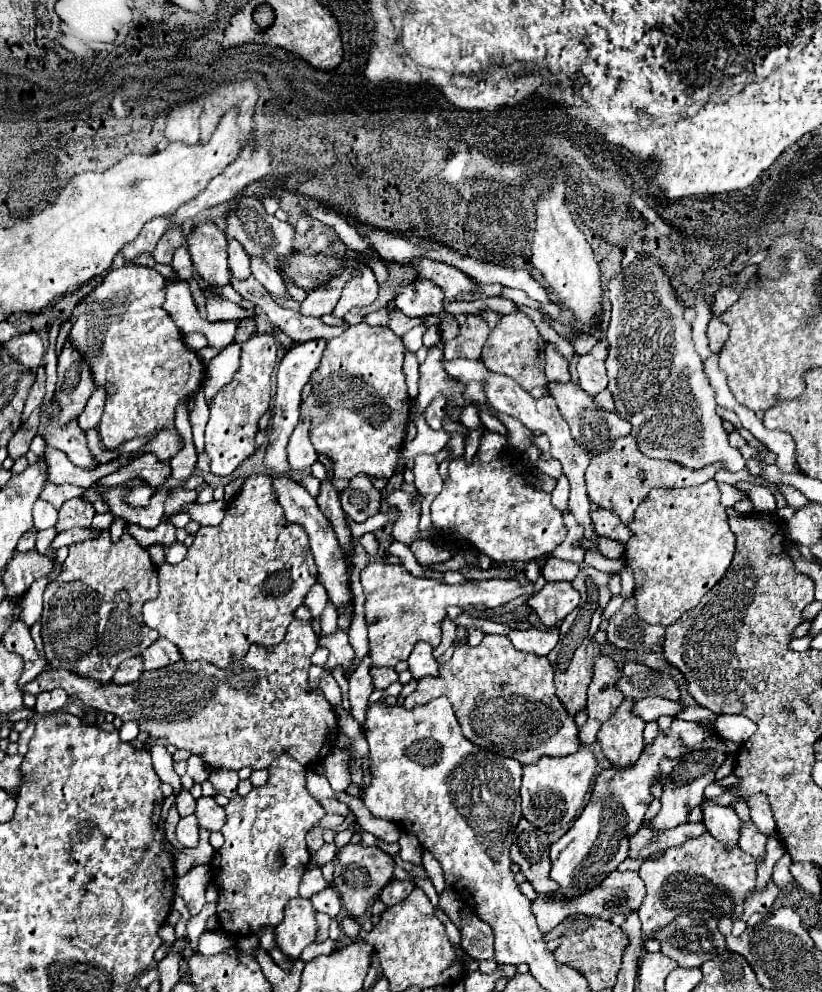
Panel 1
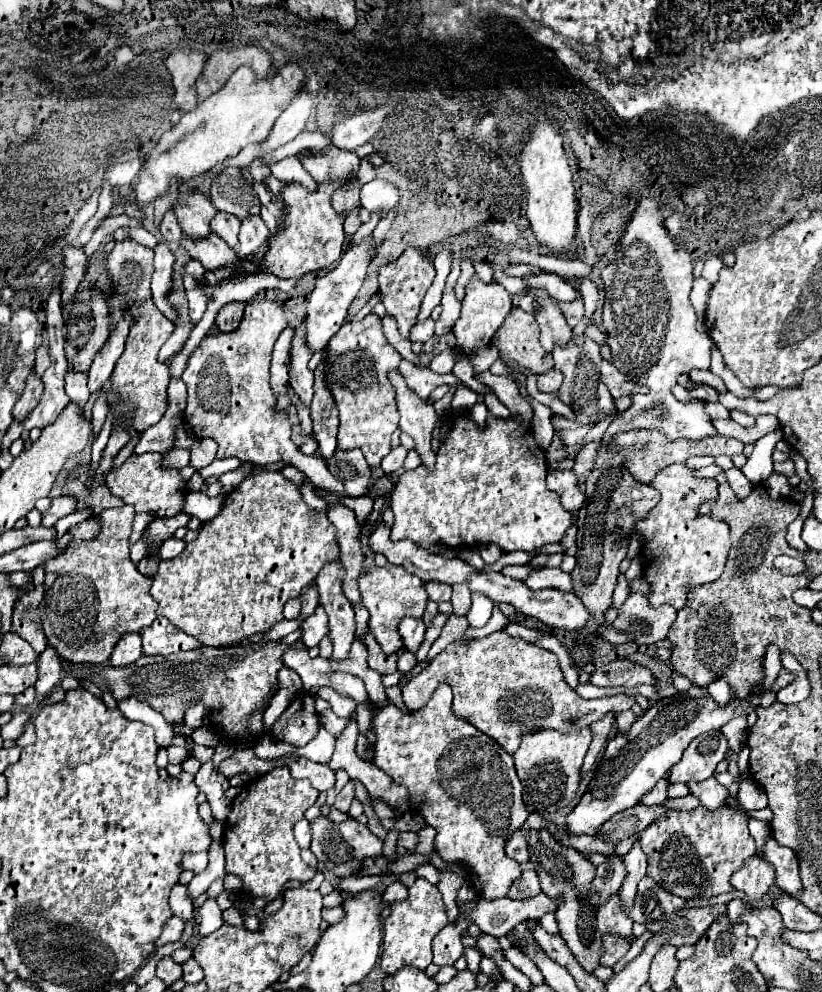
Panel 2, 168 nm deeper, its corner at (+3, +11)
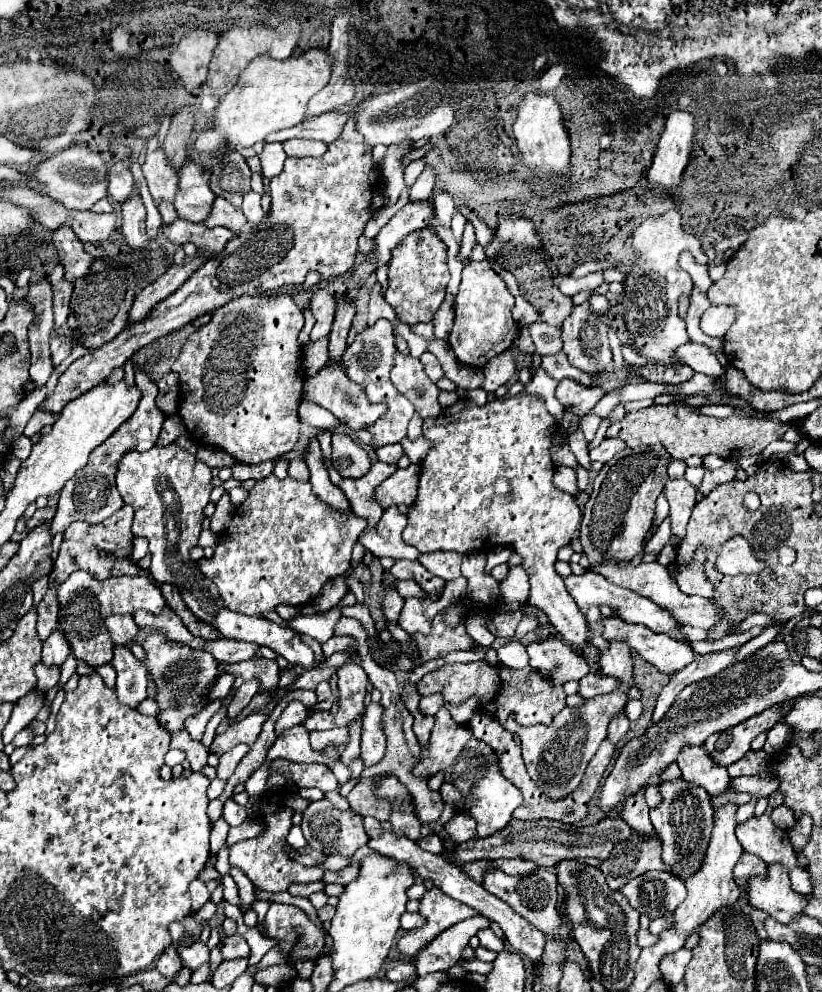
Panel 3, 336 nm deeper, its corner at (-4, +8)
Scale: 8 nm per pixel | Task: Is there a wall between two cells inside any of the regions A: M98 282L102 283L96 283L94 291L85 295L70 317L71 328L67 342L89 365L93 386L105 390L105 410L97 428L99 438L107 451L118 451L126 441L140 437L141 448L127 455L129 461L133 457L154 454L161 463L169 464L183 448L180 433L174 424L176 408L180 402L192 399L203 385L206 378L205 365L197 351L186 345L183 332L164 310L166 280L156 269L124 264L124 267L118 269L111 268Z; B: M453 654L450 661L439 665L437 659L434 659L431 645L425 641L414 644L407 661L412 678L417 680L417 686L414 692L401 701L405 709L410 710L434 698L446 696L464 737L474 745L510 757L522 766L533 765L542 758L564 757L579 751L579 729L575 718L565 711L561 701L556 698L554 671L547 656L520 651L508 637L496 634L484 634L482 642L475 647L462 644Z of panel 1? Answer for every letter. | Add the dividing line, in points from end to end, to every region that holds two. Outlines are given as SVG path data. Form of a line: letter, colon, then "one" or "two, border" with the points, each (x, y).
A: one
B: two, border (439, 665), (436, 676), (423, 676), (417, 680)

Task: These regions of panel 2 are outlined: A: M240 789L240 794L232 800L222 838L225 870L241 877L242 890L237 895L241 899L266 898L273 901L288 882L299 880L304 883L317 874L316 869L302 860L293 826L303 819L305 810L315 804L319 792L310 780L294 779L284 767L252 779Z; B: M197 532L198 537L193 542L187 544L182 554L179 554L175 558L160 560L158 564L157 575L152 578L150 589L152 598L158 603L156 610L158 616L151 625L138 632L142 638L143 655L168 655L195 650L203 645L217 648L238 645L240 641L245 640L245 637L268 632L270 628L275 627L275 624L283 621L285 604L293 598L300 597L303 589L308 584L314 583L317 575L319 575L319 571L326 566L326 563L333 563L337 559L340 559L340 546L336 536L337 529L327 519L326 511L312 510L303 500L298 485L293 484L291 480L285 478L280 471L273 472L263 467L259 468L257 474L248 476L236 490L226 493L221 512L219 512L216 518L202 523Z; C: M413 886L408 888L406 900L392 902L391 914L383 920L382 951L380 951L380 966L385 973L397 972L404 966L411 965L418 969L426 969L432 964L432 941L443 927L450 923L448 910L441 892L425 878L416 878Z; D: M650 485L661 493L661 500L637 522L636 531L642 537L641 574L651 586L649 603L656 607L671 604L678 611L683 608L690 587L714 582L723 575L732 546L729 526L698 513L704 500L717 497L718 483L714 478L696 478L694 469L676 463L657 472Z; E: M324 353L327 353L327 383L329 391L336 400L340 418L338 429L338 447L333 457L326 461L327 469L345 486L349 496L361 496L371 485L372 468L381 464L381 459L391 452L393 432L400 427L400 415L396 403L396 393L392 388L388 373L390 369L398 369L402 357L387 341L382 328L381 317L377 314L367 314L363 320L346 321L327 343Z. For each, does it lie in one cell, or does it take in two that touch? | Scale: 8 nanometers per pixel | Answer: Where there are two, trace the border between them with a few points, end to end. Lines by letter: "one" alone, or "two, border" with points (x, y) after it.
A: one
B: two, border (158, 615), (164, 616), (174, 626), (198, 639), (203, 644)
C: one
D: one
E: two, border (338, 448), (343, 450), (358, 448), (364, 455), (364, 460), (370, 468)

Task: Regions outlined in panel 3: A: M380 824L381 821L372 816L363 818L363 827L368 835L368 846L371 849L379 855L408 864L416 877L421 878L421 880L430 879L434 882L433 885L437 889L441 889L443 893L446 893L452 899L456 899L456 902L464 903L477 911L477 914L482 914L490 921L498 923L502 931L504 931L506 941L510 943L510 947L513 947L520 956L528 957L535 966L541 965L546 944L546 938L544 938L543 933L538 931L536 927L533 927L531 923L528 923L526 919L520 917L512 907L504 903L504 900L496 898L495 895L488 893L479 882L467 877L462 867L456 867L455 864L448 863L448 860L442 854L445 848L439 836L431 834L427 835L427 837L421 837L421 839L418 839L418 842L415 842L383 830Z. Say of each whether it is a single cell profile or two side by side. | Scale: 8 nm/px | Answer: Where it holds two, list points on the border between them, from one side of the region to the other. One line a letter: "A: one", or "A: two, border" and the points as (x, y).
A: two, border (417, 842), (424, 850), (441, 853)

